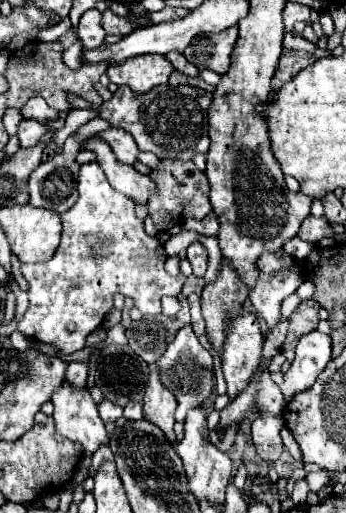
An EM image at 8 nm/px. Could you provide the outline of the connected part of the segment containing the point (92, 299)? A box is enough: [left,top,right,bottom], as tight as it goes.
[18,162,186,354]

